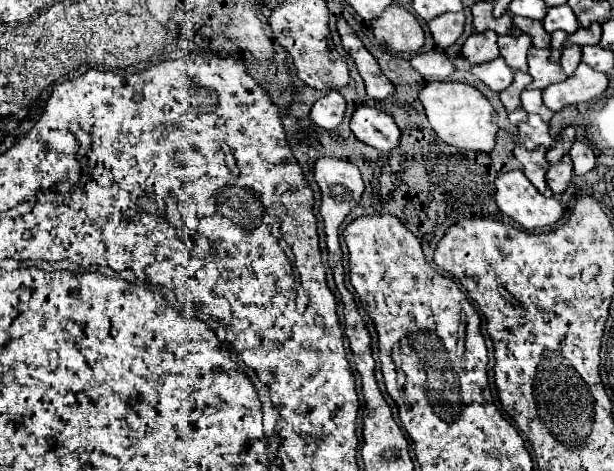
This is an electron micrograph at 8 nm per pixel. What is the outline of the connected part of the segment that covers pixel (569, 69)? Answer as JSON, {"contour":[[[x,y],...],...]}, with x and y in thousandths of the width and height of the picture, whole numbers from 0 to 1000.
{"contour":[[[941,96],[919,100],[915,121],[912,121],[912,138],[915,138],[915,146],[919,146],[922,159],[932,159],[938,151],[938,142],[945,138],[945,121],[948,121],[948,108],[945,108]]]}

